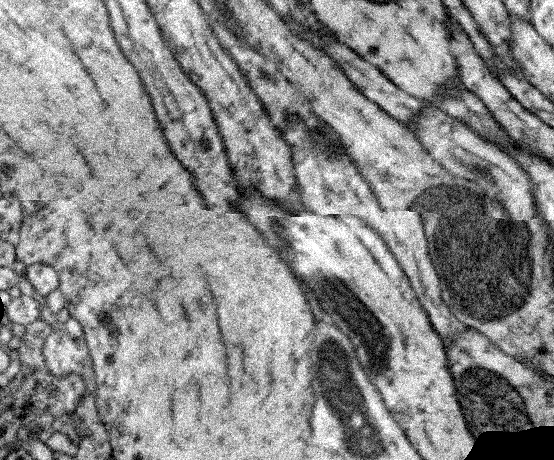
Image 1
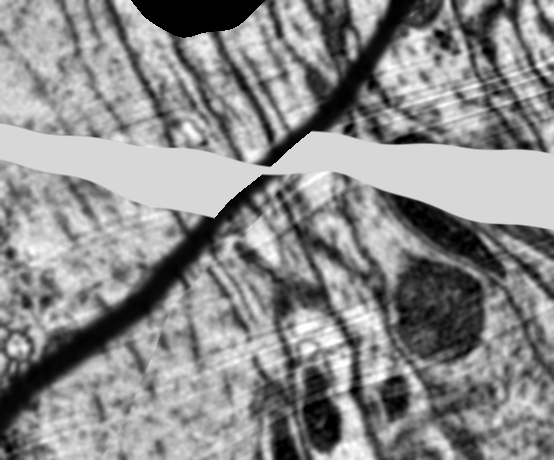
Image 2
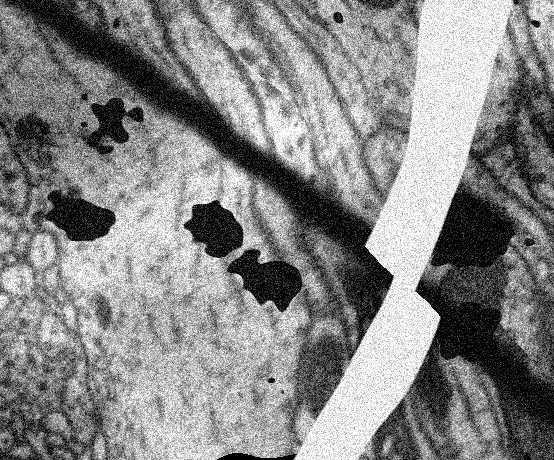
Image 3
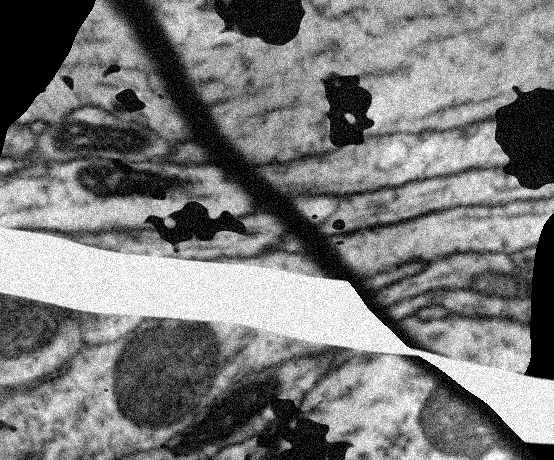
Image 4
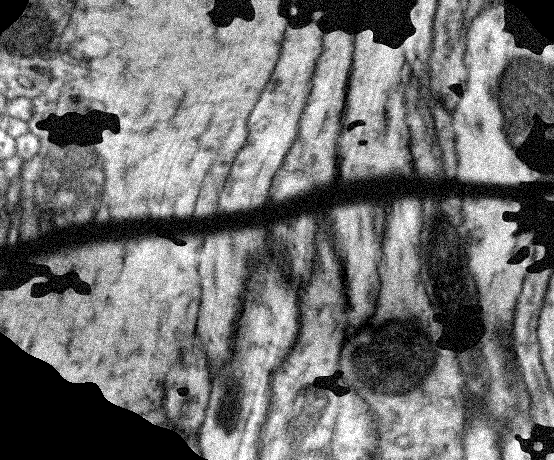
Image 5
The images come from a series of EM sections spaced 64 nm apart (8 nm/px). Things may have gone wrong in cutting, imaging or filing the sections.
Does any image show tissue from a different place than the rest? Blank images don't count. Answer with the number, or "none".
none

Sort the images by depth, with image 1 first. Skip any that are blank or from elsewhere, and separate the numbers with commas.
1, 3, 4, 2, 5

